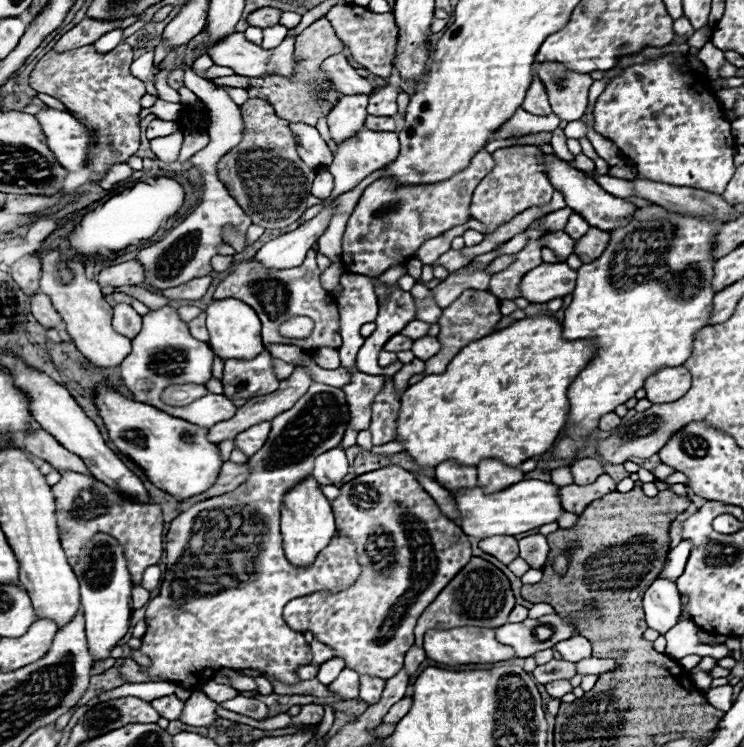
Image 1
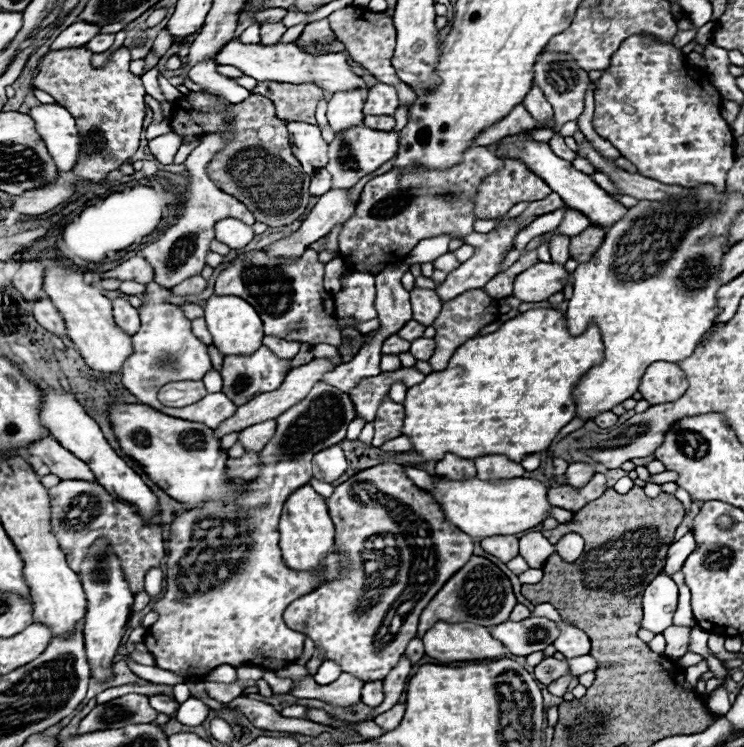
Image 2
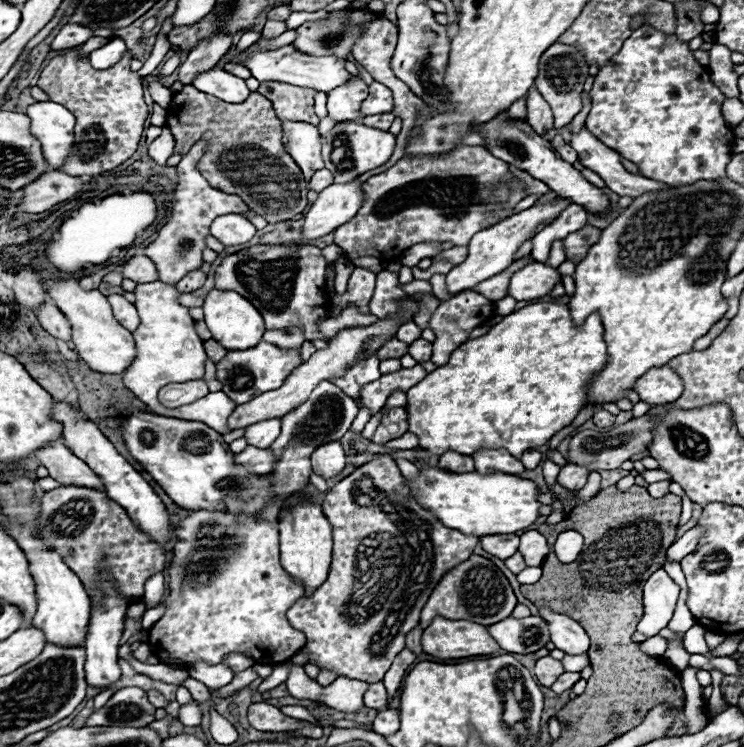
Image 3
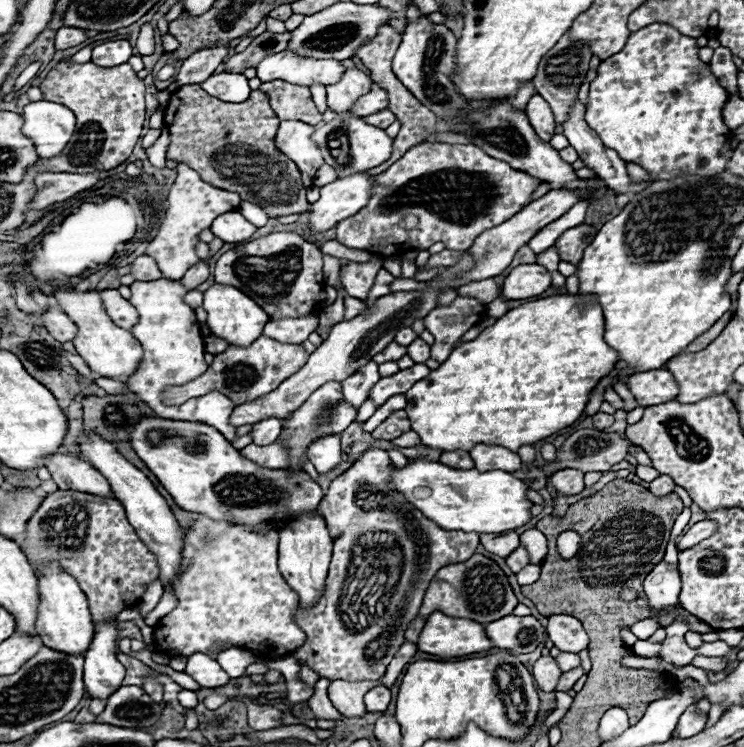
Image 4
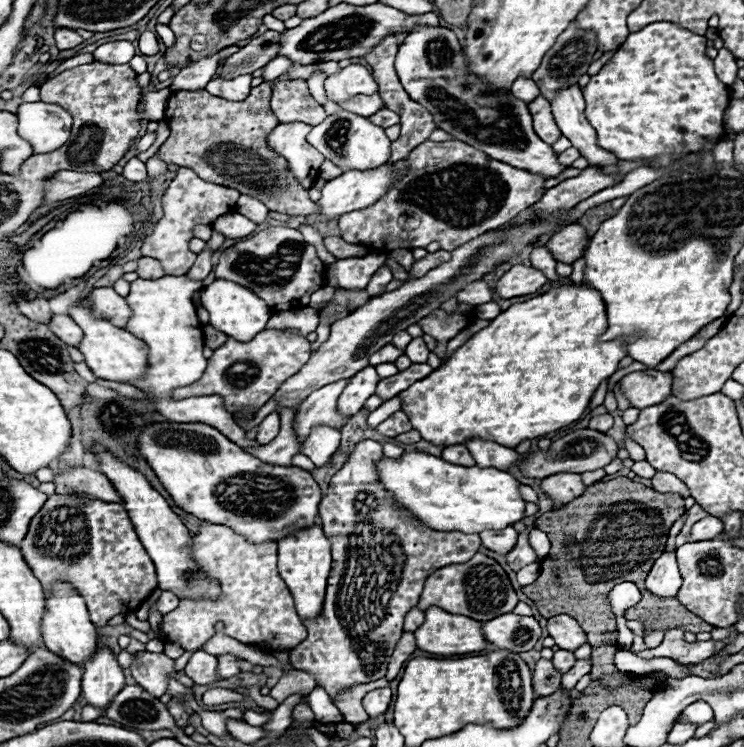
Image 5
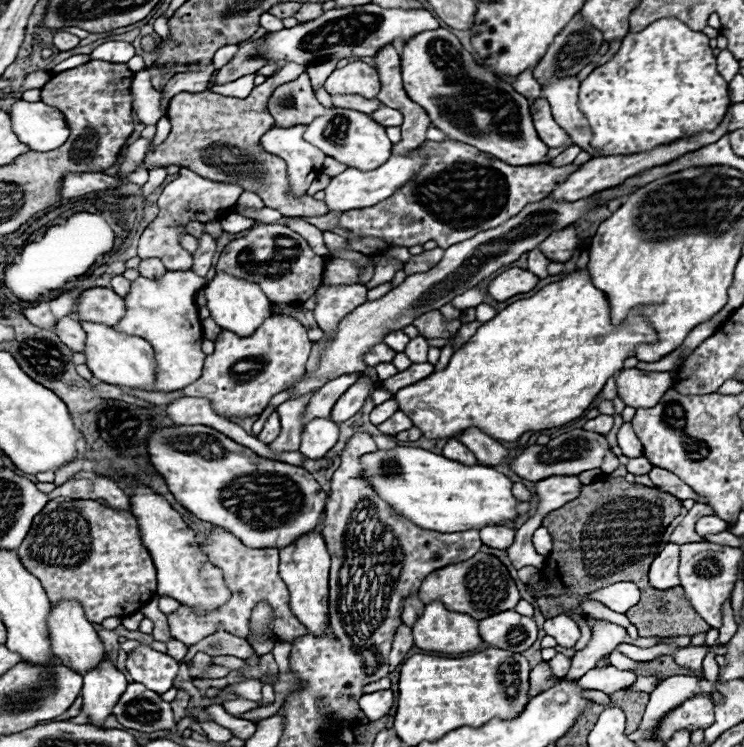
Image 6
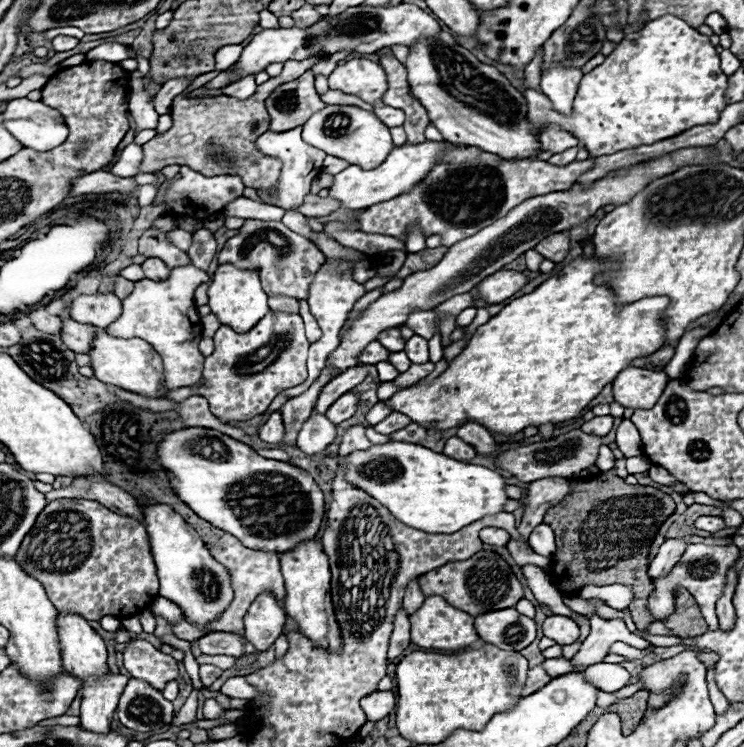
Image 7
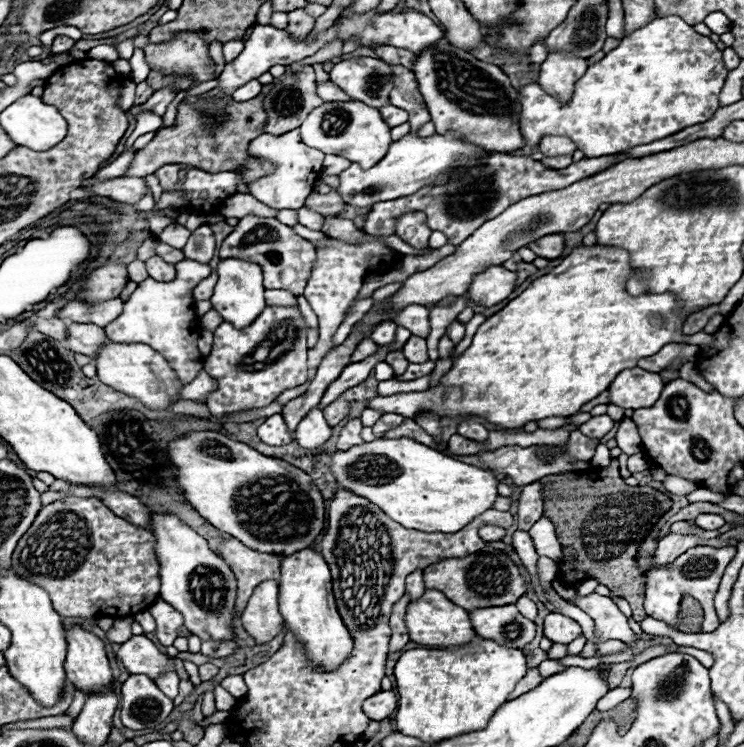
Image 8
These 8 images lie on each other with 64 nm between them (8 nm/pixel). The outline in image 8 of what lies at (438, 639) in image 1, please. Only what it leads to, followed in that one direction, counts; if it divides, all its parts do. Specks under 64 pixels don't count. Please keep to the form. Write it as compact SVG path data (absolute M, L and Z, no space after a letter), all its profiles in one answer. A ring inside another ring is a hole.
M424 590L424 594L408 604L406 610L406 628L410 634L410 640L424 644L424 646L462 646L470 642L476 632L470 624L470 616L464 608L452 604L440 590Z

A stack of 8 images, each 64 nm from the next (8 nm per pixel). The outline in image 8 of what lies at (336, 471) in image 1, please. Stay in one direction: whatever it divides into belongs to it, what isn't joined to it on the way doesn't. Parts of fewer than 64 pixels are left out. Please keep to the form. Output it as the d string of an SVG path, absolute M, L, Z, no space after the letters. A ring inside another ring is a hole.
M312 408L296 428L296 442L302 448L318 448L332 436L332 428L326 424L322 410Z

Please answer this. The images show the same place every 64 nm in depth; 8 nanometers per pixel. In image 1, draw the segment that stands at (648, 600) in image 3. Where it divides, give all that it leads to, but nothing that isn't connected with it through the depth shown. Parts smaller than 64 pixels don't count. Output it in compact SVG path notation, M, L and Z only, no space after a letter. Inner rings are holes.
M658 578L644 594L644 612L648 628L666 634L680 618L680 594L676 582Z

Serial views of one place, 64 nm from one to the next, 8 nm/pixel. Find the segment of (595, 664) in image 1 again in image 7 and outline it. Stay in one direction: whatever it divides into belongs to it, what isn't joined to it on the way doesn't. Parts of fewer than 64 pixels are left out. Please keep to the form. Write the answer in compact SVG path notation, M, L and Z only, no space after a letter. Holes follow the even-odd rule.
M550 658L542 662L542 668L550 674L550 676L562 676L562 672L572 670L572 664L566 658Z

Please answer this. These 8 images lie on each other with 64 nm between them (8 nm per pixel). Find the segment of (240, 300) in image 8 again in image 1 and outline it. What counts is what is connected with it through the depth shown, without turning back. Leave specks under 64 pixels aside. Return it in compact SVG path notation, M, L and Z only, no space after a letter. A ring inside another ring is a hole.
M236 298L212 300L206 308L206 328L210 332L210 348L222 360L228 360L230 356L238 356L238 360L250 360L250 356L256 356L264 348L256 312Z

